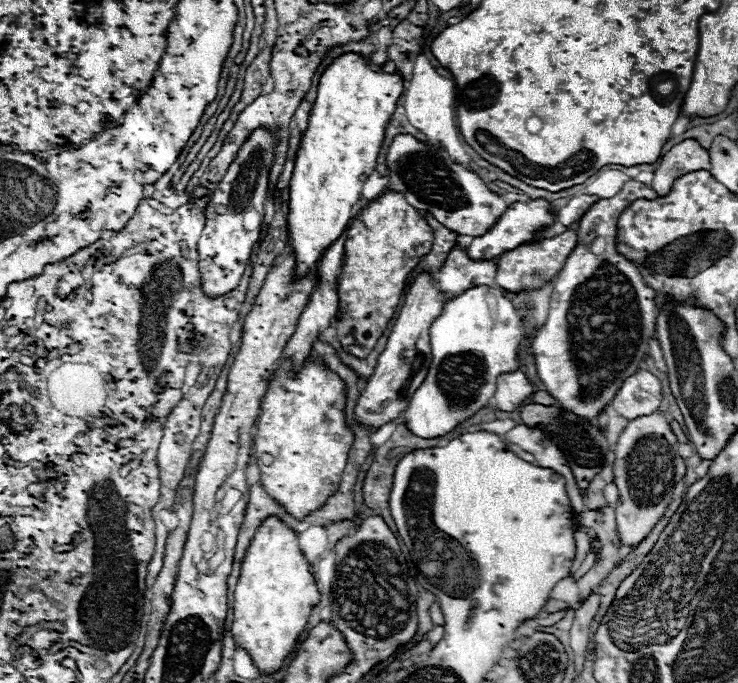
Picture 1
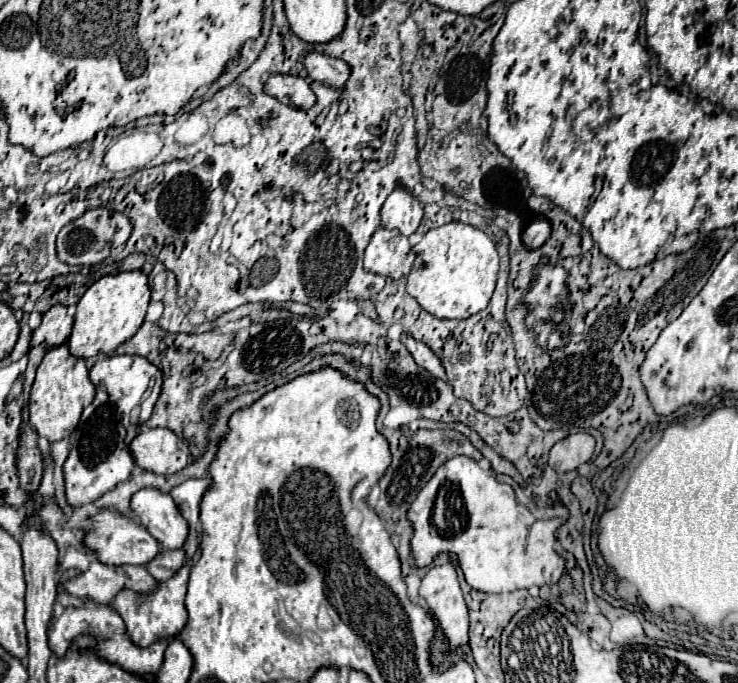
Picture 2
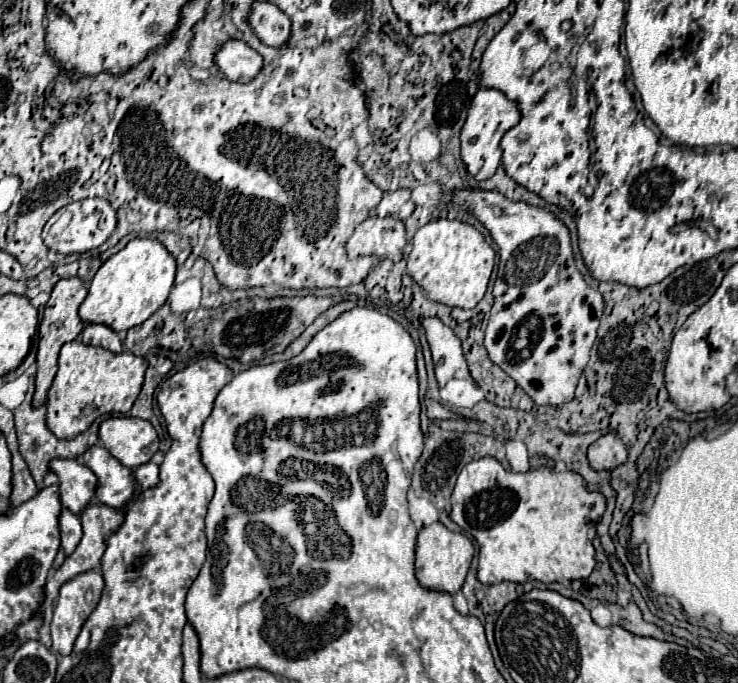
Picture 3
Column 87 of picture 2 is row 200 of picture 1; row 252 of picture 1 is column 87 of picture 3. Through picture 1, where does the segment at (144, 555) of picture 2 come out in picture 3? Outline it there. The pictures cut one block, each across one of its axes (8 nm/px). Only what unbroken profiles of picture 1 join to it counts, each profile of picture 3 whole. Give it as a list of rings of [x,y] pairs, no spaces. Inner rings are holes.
[[[52,458],[50,472],[58,478],[58,494],[64,508],[78,514],[94,500],[94,472],[78,460]]]

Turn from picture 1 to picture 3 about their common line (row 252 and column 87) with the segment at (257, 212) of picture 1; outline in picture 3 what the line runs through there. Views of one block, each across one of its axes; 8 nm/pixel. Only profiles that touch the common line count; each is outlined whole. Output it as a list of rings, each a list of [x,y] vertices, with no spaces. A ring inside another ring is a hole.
[[[86,198],[86,200],[80,200],[80,202],[72,202],[64,208],[66,212],[72,214],[70,218],[70,224],[56,236],[50,234],[50,228],[52,224],[56,222],[58,214],[52,216],[46,226],[44,226],[44,232],[42,232],[42,238],[44,238],[44,244],[48,248],[54,248],[56,252],[60,254],[74,254],[74,252],[88,252],[92,248],[98,248],[102,242],[106,242],[106,238],[114,232],[116,228],[116,212],[114,208],[110,206],[110,202],[102,200],[102,198]]]

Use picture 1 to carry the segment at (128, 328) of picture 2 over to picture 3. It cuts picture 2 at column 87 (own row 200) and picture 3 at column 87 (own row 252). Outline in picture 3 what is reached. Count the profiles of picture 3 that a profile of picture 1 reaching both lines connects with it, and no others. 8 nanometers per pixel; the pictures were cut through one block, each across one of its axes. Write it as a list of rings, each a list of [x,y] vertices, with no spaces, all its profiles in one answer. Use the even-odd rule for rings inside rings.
[[[132,238],[126,248],[110,256],[94,274],[80,318],[86,324],[104,324],[112,330],[128,330],[146,322],[168,298],[176,276],[176,258],[158,238]]]

